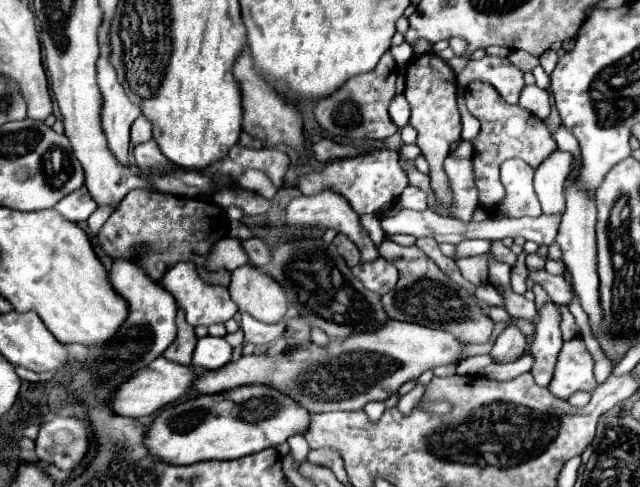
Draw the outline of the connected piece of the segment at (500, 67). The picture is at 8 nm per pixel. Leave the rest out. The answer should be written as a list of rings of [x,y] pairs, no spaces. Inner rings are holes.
[[[486,55],[480,61],[470,61],[468,67],[458,75],[458,83],[466,87],[474,79],[490,83],[510,105],[518,103],[524,87],[524,73],[506,57]]]

